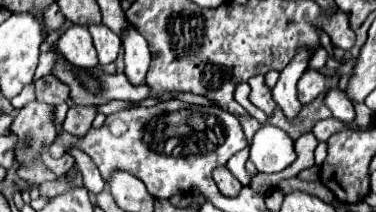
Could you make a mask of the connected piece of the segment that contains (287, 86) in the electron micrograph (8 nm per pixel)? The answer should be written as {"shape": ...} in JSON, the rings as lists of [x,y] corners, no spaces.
{"shape":[[[300,50],[284,70],[272,88],[272,97],[287,119],[296,118],[302,108],[298,100],[297,82],[306,71],[310,61],[310,50]]]}

